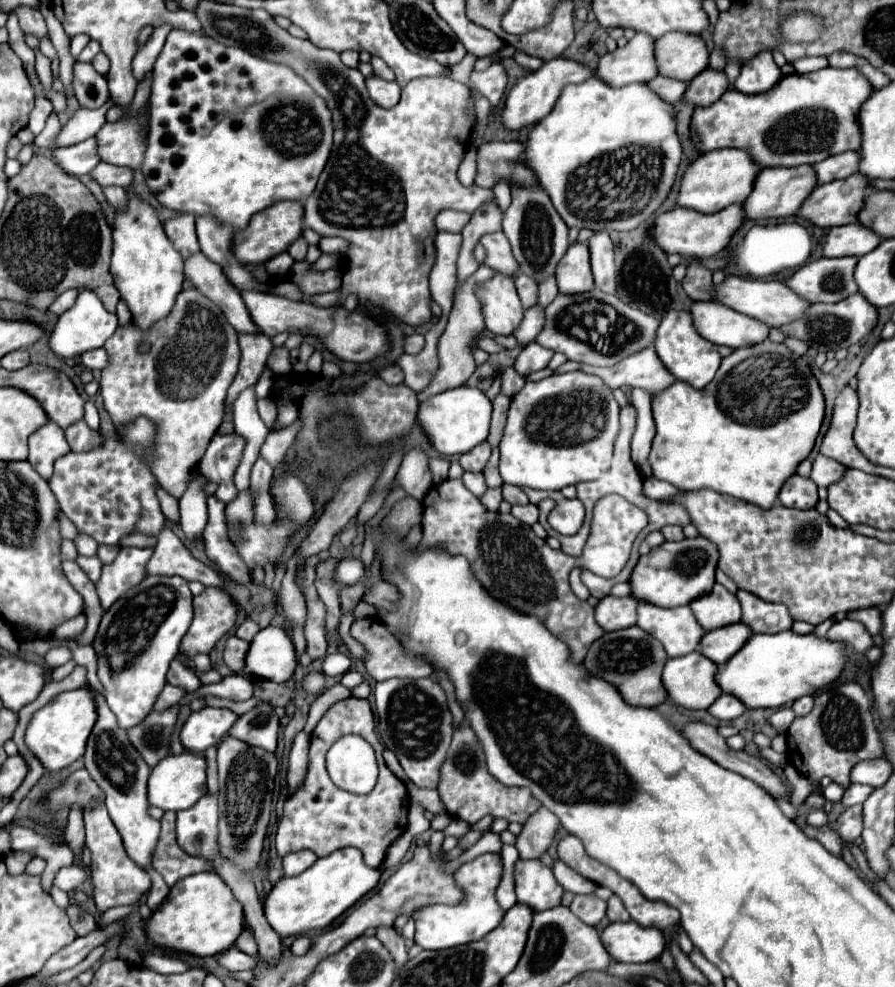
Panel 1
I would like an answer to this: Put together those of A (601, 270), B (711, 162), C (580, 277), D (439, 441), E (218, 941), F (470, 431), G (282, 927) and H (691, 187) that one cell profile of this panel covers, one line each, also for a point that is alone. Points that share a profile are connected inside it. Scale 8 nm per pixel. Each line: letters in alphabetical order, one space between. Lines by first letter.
A
B H
C
D F
E
G

